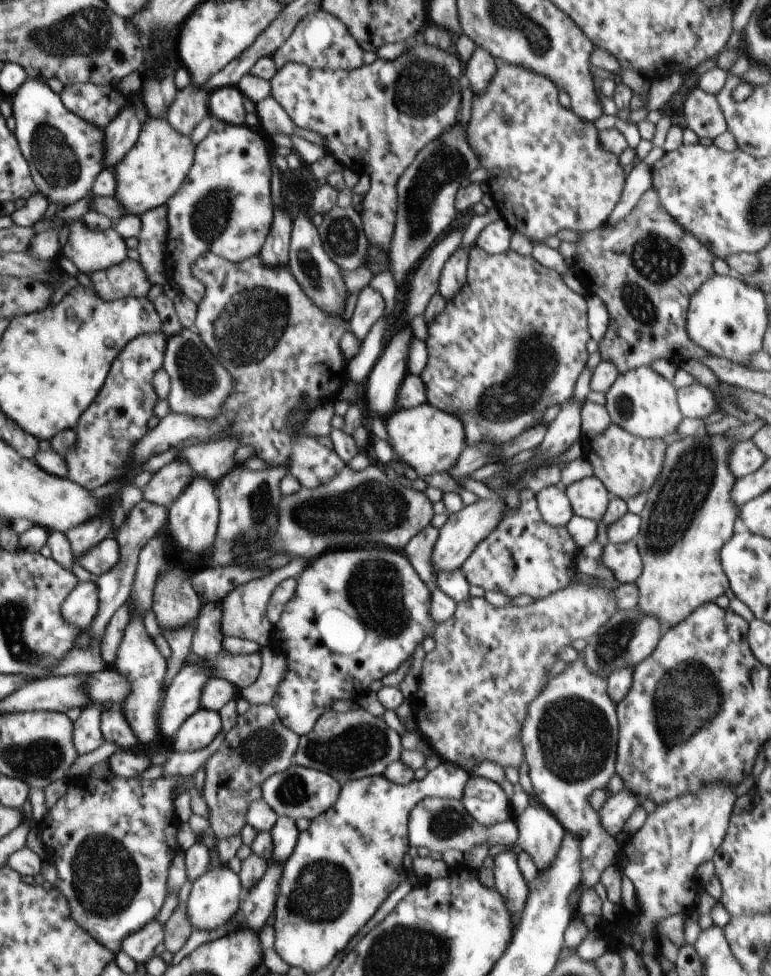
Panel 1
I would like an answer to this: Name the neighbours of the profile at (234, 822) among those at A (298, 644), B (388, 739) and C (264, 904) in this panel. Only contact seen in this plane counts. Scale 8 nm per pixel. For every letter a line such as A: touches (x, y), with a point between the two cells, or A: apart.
A: touches (283, 723)
B: touches (298, 747)
C: apart

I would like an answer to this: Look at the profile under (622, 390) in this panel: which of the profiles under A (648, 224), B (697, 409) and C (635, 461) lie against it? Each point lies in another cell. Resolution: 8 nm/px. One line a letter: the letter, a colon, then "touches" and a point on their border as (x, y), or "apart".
A: touches (634, 367)
B: touches (677, 405)
C: touches (634, 434)

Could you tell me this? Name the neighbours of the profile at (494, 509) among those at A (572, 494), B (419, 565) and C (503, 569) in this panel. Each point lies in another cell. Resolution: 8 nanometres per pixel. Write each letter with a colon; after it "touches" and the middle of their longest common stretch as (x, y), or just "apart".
A: apart
B: touches (431, 554)
C: touches (485, 537)

